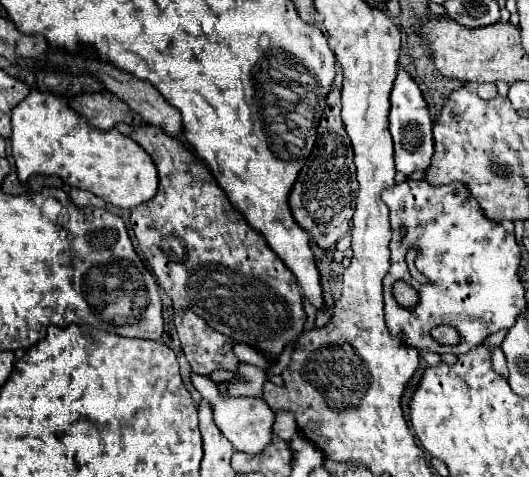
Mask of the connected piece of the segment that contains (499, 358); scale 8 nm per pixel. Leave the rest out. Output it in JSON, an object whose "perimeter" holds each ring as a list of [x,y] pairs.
{"perimeter":[[[495,348],[495,350],[491,352],[491,366],[493,366],[493,370],[495,370],[499,376],[507,378],[507,362],[505,362],[505,354],[503,354],[499,348]]]}

